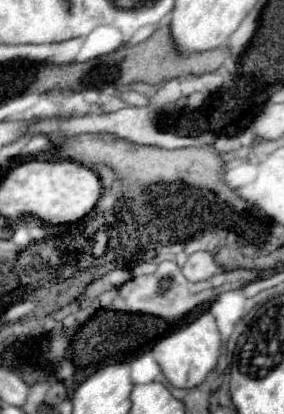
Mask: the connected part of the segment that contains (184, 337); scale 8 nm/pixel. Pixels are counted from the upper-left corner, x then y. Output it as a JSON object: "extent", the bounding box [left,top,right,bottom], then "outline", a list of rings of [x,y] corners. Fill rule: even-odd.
{"extent":[152,313,220,389],"outline":[[[202,313],[200,317],[196,317],[192,323],[184,325],[182,329],[170,333],[168,337],[164,337],[162,341],[158,341],[152,347],[154,359],[158,361],[158,365],[162,367],[164,377],[168,379],[168,383],[172,387],[180,387],[180,389],[192,389],[196,385],[200,385],[206,375],[218,365],[218,357],[220,357],[220,333],[214,321],[212,313]]]}

